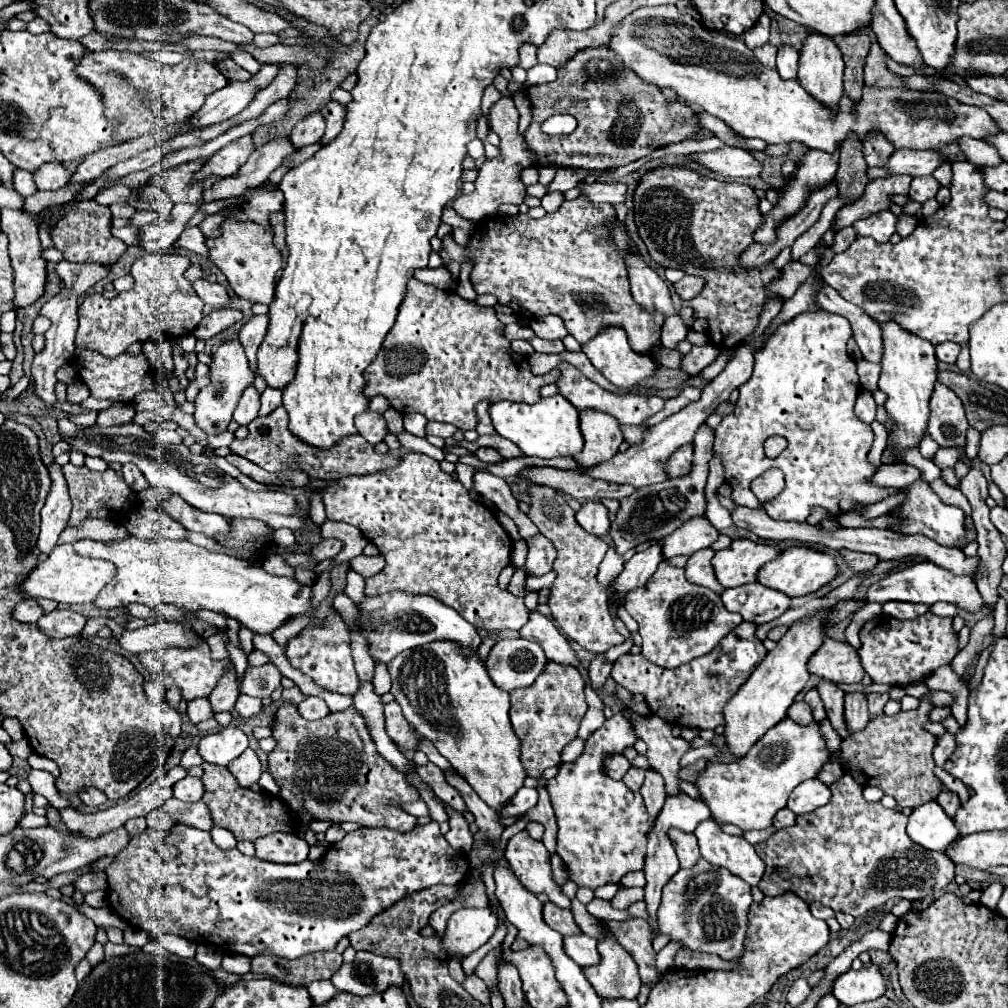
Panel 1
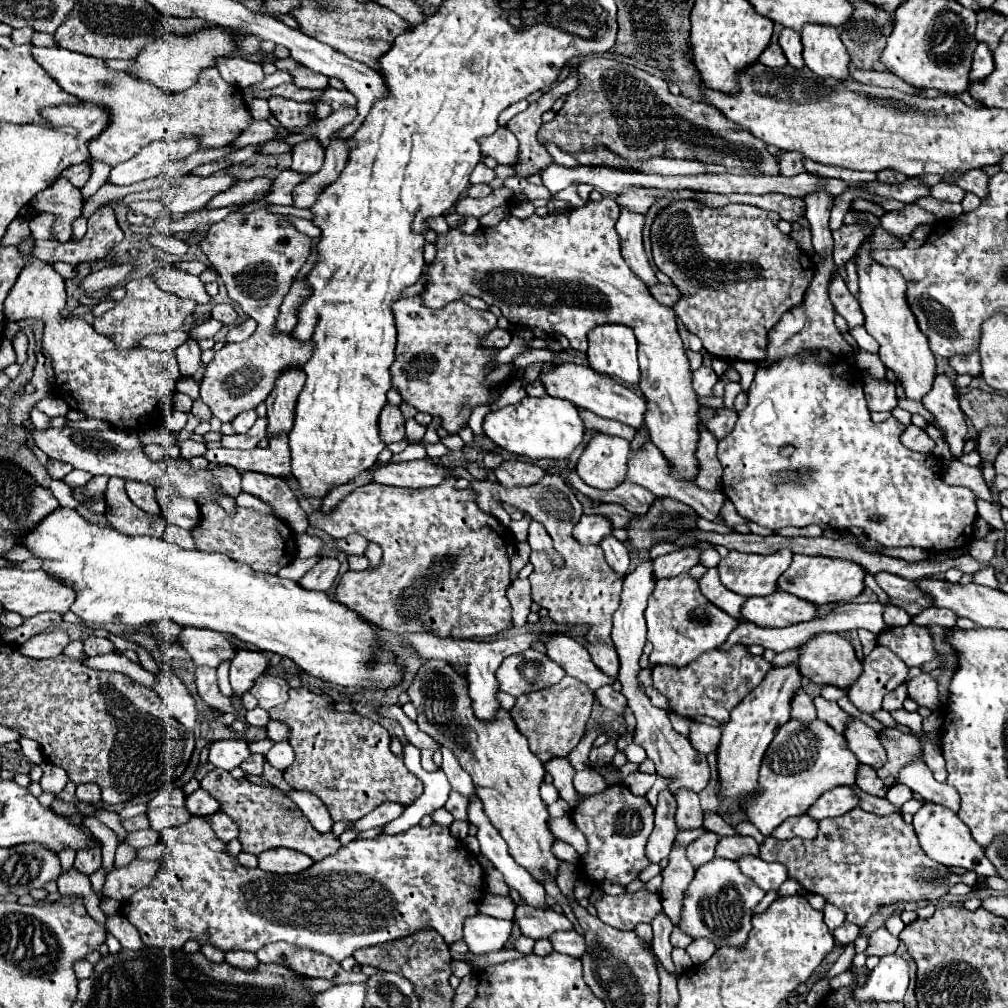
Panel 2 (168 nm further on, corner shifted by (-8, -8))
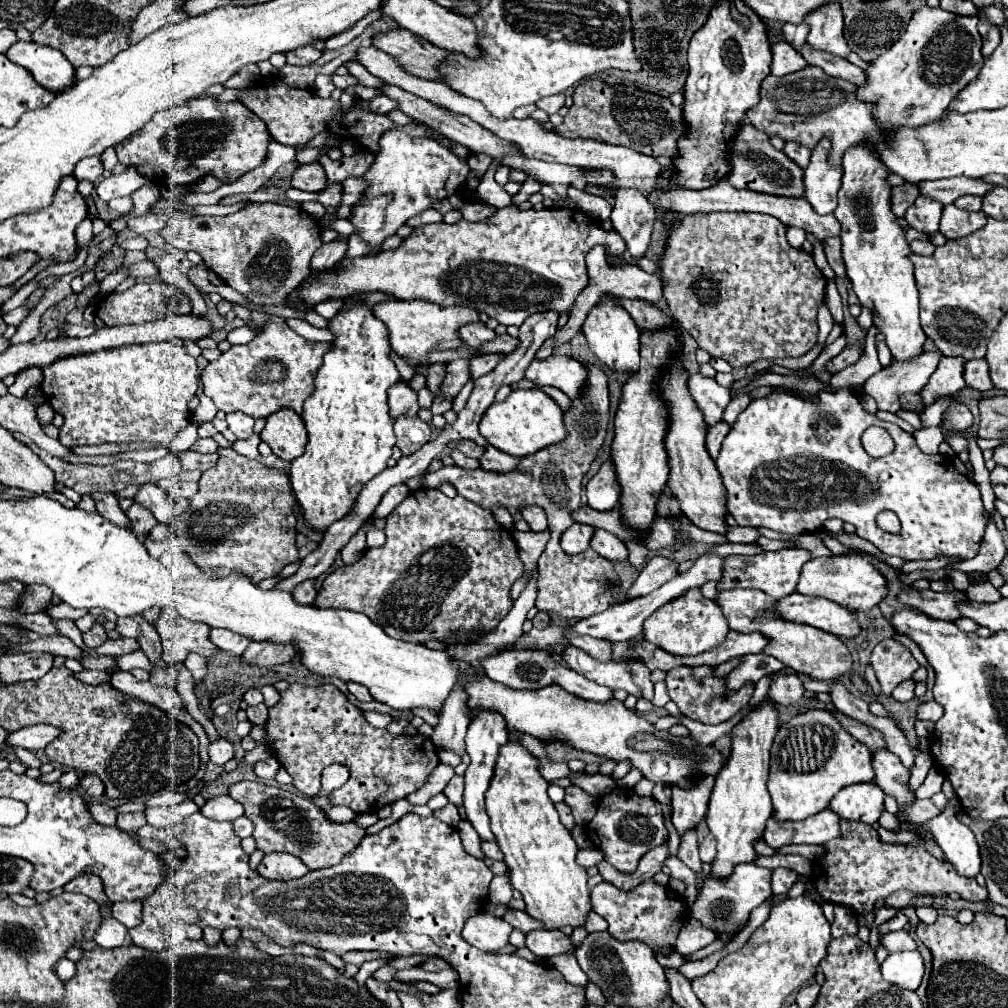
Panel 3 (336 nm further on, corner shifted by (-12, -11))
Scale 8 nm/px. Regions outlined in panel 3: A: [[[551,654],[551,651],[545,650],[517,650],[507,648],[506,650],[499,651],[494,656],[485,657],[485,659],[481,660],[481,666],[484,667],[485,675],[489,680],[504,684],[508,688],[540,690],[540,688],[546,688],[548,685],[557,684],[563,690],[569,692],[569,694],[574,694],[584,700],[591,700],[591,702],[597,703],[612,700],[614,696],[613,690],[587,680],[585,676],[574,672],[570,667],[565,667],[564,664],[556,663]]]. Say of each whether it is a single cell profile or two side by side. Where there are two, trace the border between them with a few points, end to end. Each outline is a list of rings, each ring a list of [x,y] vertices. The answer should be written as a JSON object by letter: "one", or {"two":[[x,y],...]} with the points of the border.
{"A":"one"}

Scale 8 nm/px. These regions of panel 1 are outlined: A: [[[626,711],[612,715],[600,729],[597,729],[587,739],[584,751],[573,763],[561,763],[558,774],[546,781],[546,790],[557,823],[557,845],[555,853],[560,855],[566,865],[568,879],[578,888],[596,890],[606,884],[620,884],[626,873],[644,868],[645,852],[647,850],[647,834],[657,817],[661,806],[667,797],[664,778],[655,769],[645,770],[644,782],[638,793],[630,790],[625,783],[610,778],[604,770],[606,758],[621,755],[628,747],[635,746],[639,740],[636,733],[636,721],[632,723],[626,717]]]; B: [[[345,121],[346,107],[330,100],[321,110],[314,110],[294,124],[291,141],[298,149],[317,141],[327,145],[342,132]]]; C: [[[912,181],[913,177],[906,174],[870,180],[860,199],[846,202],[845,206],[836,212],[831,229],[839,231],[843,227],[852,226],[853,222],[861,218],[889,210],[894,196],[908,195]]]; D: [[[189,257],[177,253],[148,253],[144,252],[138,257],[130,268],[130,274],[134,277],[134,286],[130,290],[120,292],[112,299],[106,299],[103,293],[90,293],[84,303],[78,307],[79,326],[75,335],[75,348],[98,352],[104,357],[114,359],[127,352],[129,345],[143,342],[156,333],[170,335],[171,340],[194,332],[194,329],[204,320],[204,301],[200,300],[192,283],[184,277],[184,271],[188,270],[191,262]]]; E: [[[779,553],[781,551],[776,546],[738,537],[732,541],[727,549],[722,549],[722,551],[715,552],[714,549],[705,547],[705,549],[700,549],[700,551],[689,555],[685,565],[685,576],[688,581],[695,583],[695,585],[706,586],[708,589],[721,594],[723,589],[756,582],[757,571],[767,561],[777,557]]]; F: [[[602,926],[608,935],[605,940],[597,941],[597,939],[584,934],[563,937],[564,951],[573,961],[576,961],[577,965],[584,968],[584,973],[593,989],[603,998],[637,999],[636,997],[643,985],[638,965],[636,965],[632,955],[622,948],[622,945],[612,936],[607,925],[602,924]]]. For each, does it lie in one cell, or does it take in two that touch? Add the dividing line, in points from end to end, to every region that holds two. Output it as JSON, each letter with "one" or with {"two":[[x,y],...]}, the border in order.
{"A":{"two":[[639,792],[648,813],[648,824],[650,826]]},"B":{"two":[[321,110],[325,119],[325,129],[321,140]]},"C":"one","D":"one","E":{"two":[[715,552],[711,557],[710,563],[715,579],[723,588]]},"F":{"two":[[598,941],[599,962],[592,967],[584,968]]}}

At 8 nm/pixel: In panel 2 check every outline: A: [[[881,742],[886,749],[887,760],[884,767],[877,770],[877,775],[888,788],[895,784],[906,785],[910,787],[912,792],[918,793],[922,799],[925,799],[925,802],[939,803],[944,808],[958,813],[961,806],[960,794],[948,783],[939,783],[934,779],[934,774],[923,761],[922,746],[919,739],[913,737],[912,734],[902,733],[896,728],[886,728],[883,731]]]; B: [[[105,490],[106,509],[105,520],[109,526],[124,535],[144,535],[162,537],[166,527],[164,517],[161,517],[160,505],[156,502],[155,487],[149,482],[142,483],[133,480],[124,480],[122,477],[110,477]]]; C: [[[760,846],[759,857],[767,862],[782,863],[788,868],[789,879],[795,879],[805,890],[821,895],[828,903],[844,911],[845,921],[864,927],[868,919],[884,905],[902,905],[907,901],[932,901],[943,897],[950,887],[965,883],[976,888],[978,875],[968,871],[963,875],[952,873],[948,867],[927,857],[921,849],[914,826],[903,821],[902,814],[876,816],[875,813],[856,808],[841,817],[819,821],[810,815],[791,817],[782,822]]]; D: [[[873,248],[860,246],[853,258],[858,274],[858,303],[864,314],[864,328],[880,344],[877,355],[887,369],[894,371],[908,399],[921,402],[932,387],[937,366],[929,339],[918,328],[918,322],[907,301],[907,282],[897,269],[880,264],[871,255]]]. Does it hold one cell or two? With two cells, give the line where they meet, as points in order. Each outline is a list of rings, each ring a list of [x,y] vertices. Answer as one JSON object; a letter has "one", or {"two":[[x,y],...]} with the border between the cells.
{"A":{"two":[[922,760],[909,760],[896,774],[895,783]]},"B":{"two":[[125,480],[124,490],[129,500],[135,506],[150,514],[160,515]]},"C":{"two":[[819,822],[817,832],[810,839],[801,837],[779,839],[771,836]]},"D":"one"}

